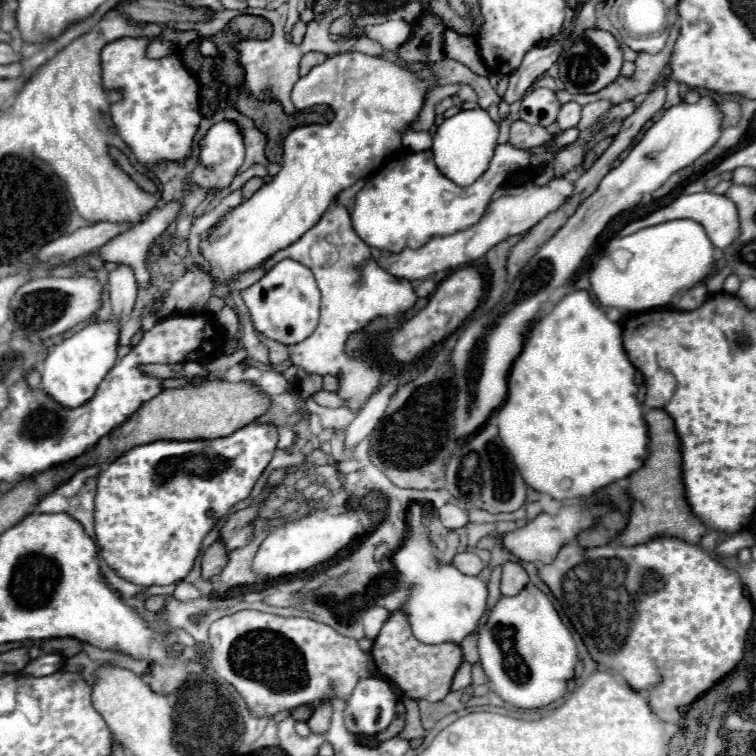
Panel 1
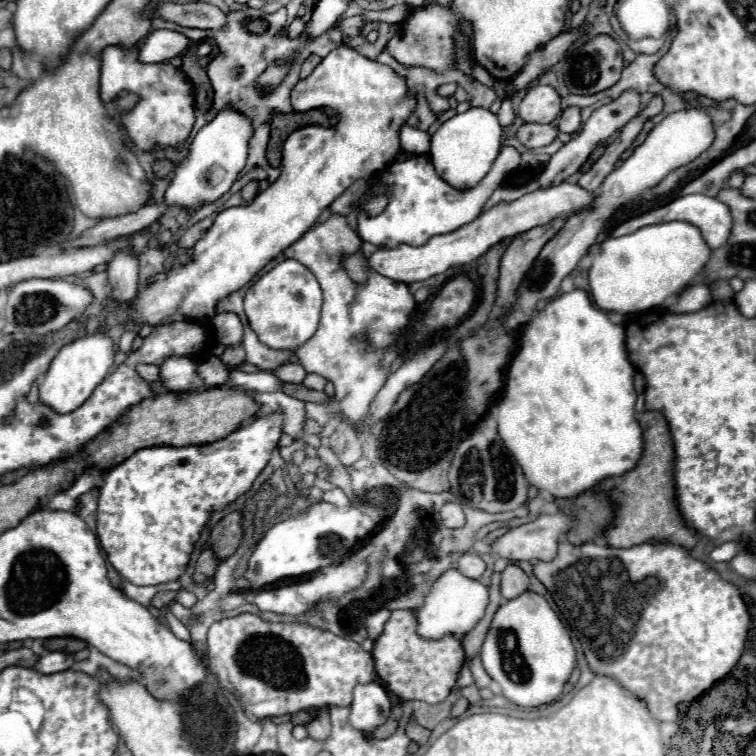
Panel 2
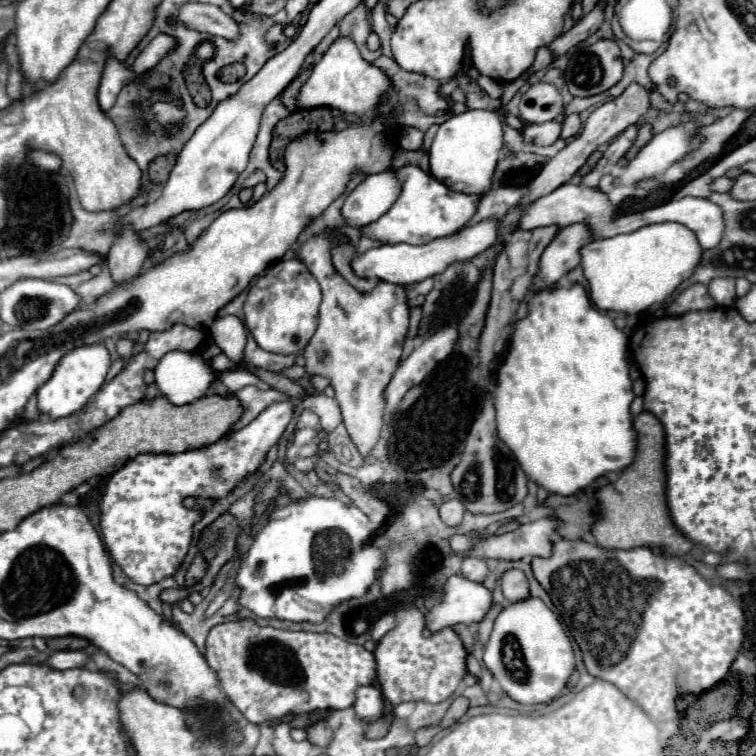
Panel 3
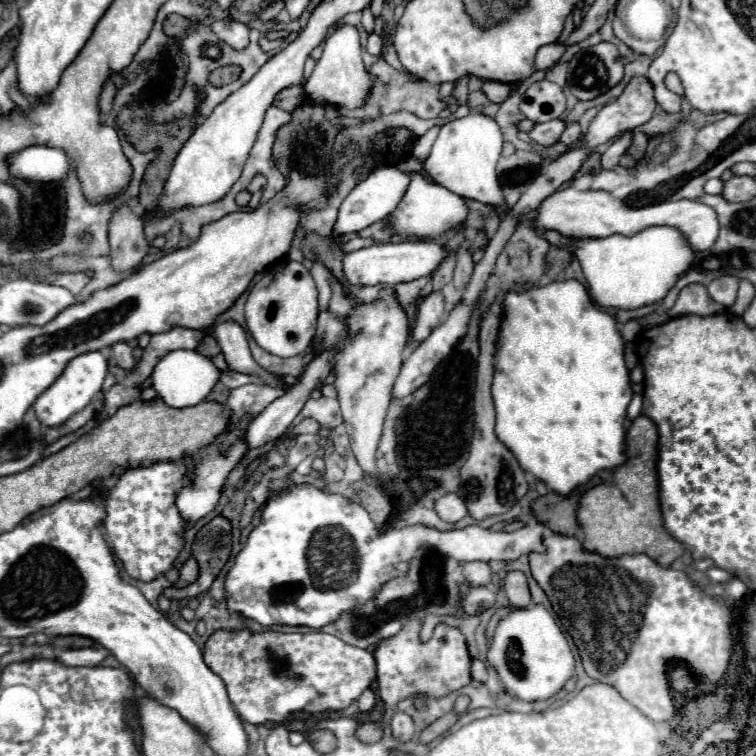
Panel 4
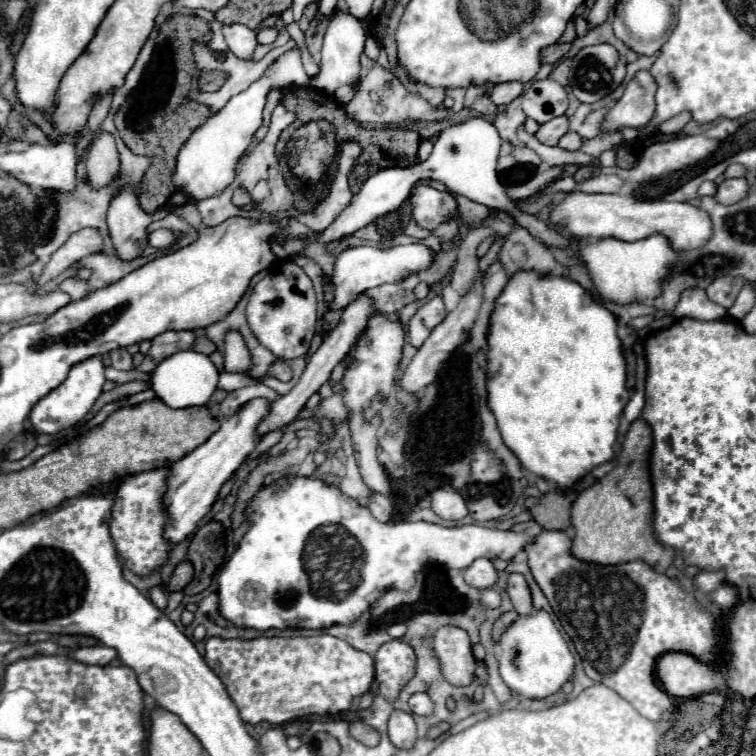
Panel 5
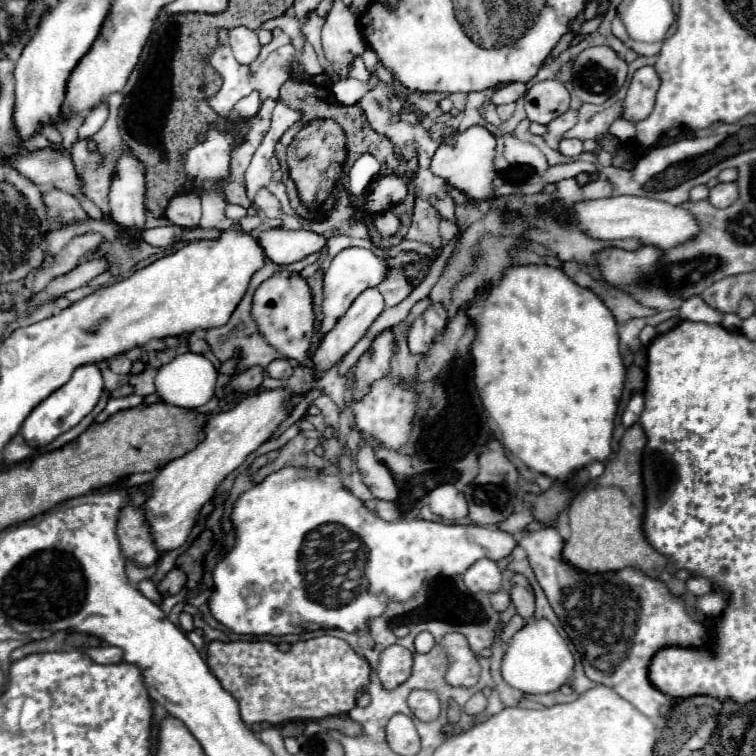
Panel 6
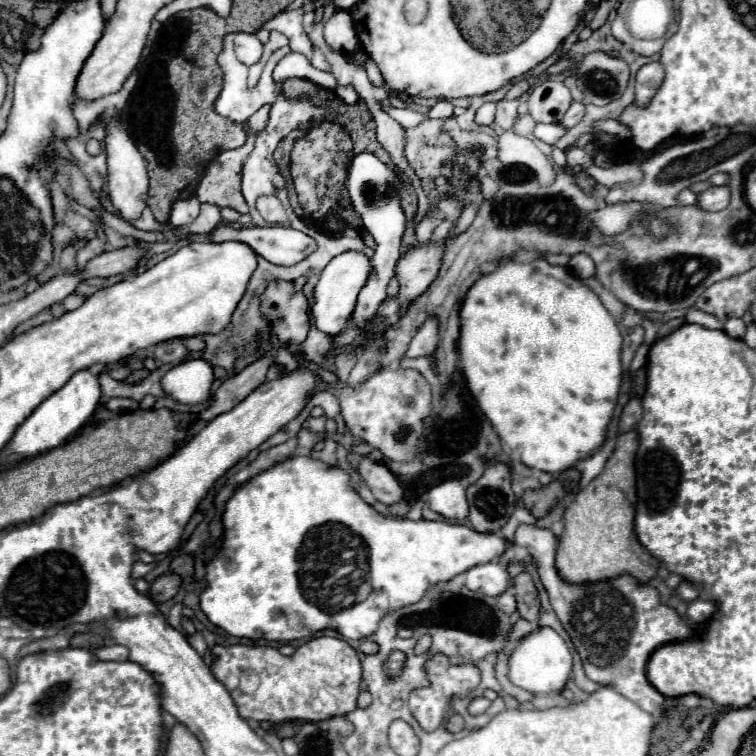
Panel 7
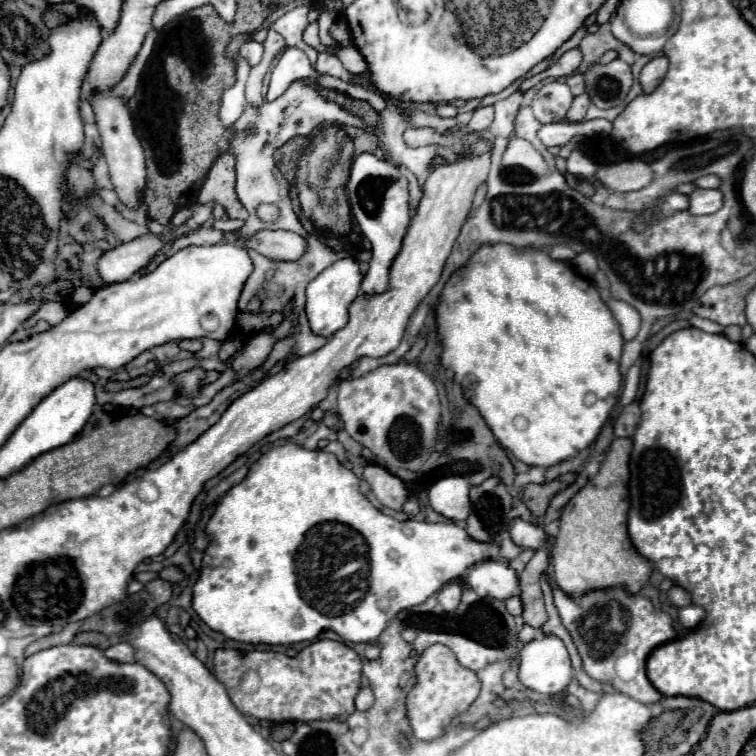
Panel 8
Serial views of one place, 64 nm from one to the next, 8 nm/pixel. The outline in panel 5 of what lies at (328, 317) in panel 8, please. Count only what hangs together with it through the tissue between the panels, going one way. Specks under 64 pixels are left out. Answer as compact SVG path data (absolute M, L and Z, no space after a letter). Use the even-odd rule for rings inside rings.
M408 244L408 246L394 246L388 250L372 248L372 246L360 246L360 248L348 248L338 254L334 272L330 274L330 284L334 288L334 298L328 304L328 310L344 310L352 298L360 296L368 288L380 286L384 282L396 282L402 280L408 274L420 272L432 264L434 254L424 244Z

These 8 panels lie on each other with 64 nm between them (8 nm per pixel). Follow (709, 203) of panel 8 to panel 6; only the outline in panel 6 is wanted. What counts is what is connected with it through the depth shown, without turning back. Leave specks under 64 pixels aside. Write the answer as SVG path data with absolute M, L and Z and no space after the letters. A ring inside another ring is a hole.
M736 182L716 184L714 188L710 188L710 194L708 194L708 202L710 202L714 208L728 208L736 198L738 198Z

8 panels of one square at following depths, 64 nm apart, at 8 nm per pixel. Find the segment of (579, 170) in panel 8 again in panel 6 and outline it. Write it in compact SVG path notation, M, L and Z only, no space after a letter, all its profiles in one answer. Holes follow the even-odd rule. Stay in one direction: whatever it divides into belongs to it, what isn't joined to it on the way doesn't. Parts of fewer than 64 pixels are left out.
M562 140L560 142L560 152L564 156L574 158L574 156L580 156L584 152L584 148L582 148L582 142L580 140Z

